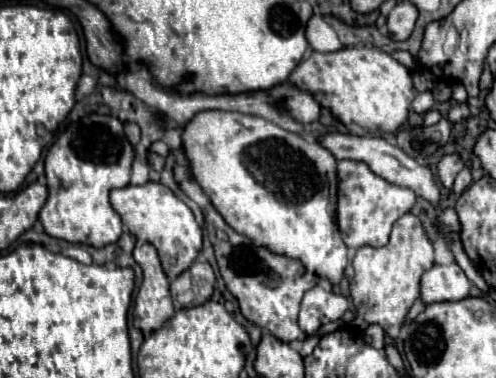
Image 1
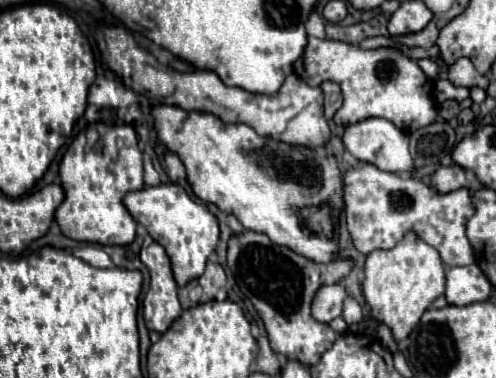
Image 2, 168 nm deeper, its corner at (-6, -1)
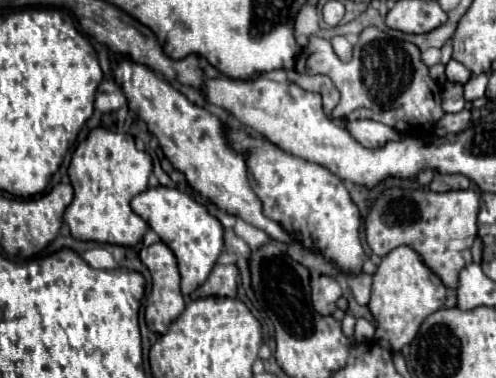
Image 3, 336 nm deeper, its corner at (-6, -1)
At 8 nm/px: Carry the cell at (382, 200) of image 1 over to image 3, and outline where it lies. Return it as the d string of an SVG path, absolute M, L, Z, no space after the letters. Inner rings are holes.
M387 189L369 209L365 227L367 243L377 257L385 257L399 245L415 249L443 285L455 291L459 271L471 263L471 245L477 237L477 213L479 193L473 189L447 193L435 193L431 189Z

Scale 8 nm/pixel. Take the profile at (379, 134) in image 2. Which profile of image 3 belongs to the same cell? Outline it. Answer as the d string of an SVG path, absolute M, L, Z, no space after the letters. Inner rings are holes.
M357 119L357 121L347 121L347 131L353 135L353 139L357 139L363 147L383 147L387 141L399 139L397 131L393 131L391 127L371 121L371 119Z

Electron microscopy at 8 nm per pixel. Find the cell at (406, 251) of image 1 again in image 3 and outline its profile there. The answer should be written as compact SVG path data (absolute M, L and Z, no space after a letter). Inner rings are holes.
M397 247L389 255L385 255L373 275L373 289L369 311L377 321L375 341L387 351L401 351L409 345L423 319L445 305L445 285L441 279L421 261L421 257L411 247Z

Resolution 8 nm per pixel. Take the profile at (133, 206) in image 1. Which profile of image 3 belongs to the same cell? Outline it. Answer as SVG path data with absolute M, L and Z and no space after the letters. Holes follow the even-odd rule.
M171 187L147 189L131 201L131 207L175 253L179 263L179 273L181 273L181 291L185 297L189 297L199 285L205 283L207 275L211 273L213 265L217 263L223 251L221 223L213 215L209 215L209 211L201 203Z

